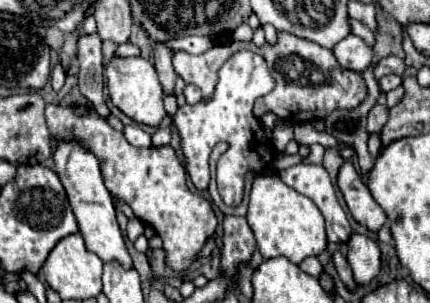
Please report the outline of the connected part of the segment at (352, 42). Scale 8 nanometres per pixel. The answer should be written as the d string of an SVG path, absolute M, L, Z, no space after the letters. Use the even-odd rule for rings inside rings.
M355 34L343 38L343 42L333 48L333 54L343 68L353 72L365 72L373 62L373 50Z

